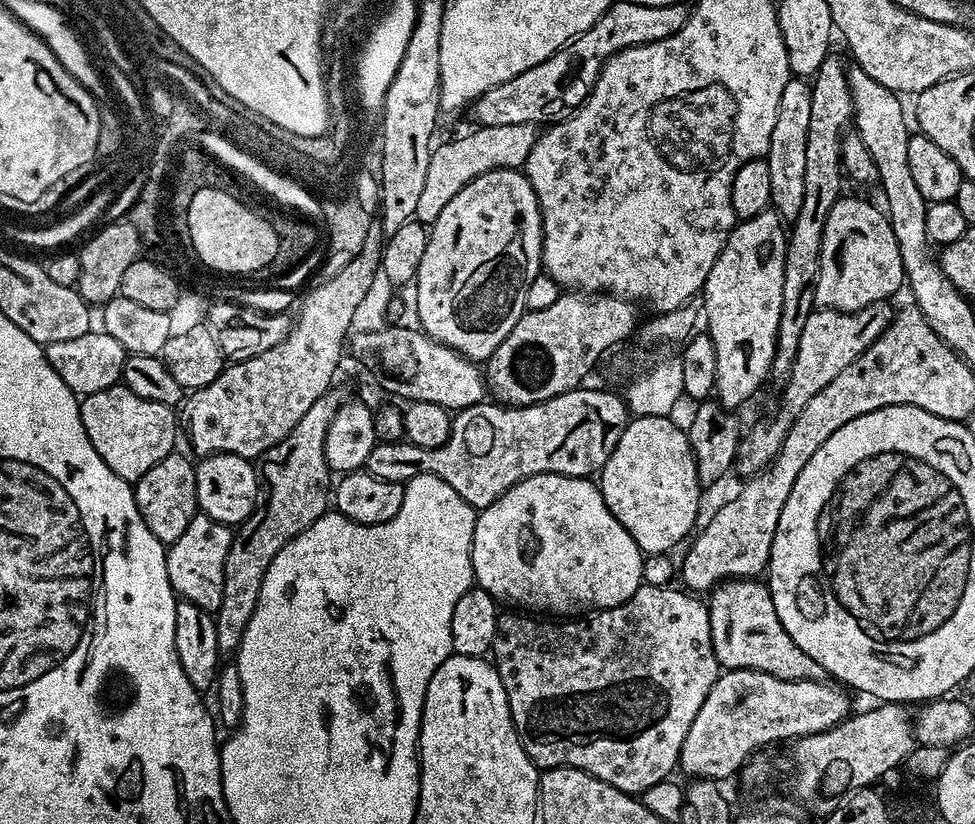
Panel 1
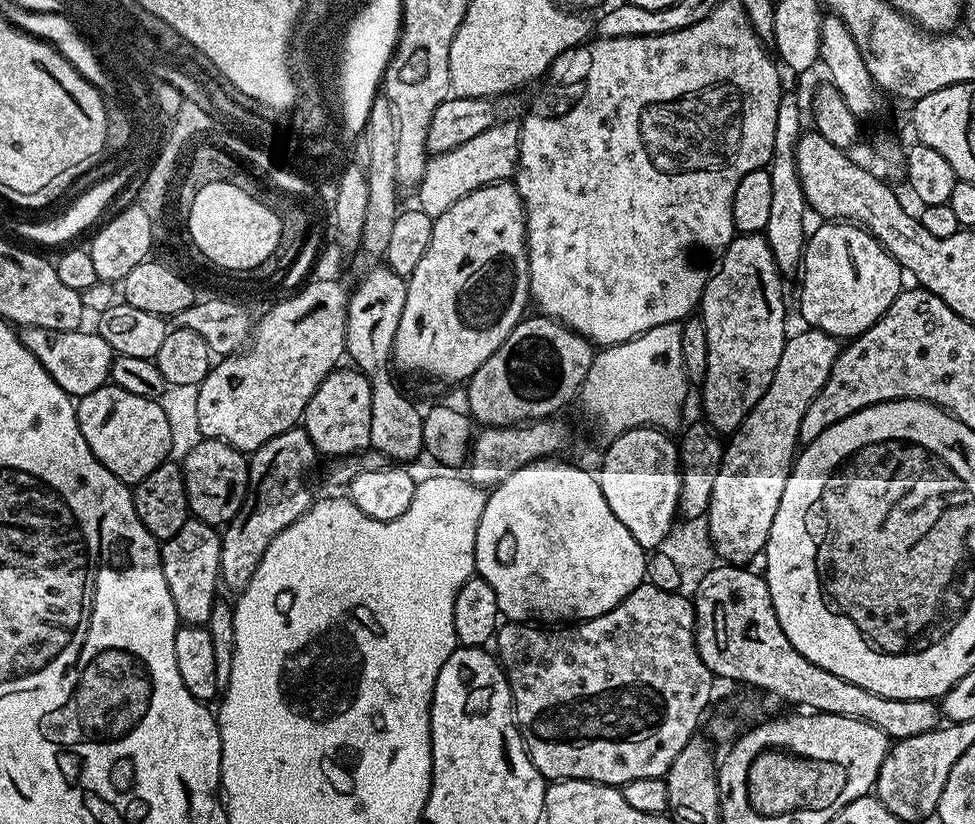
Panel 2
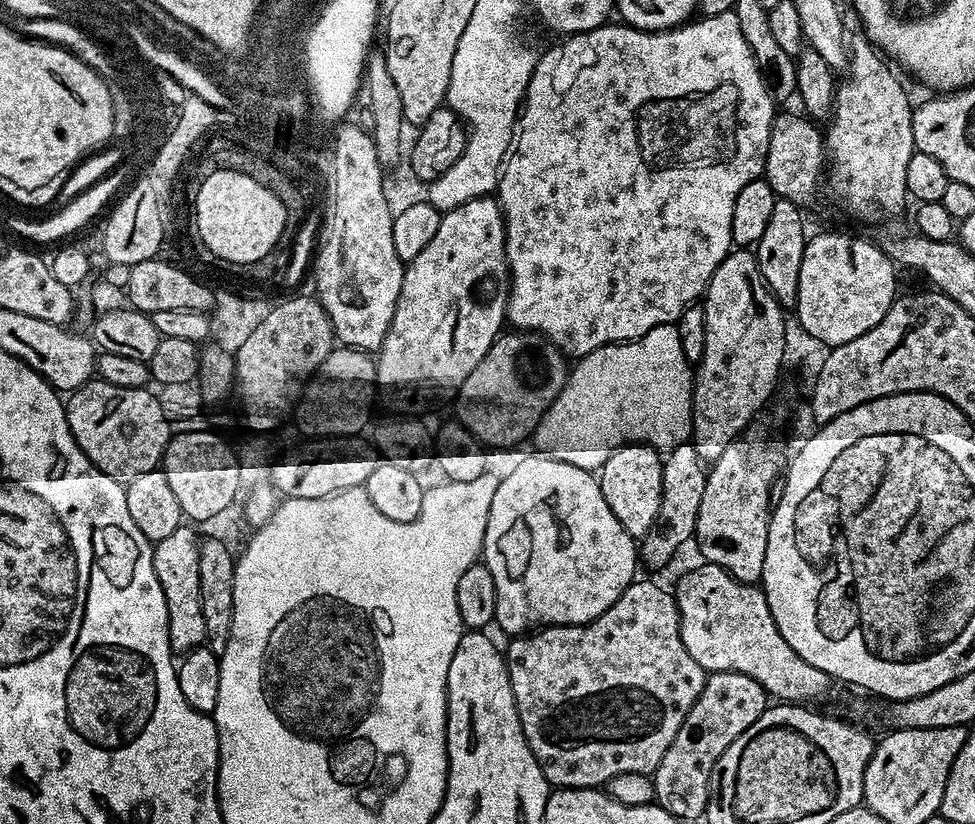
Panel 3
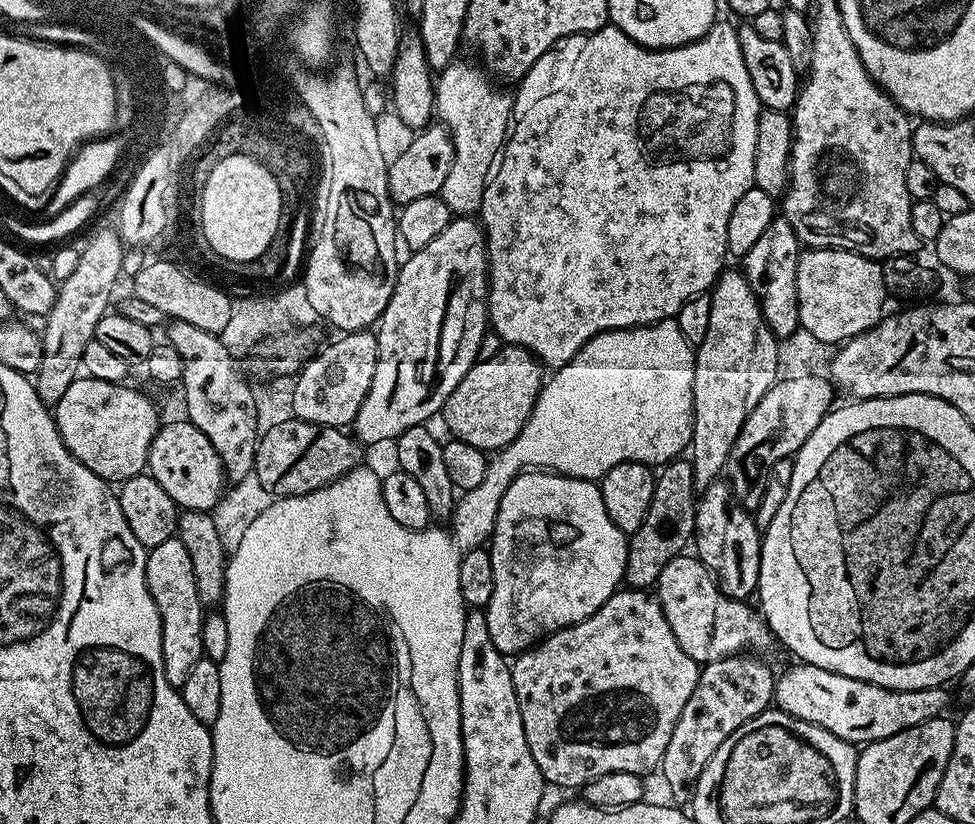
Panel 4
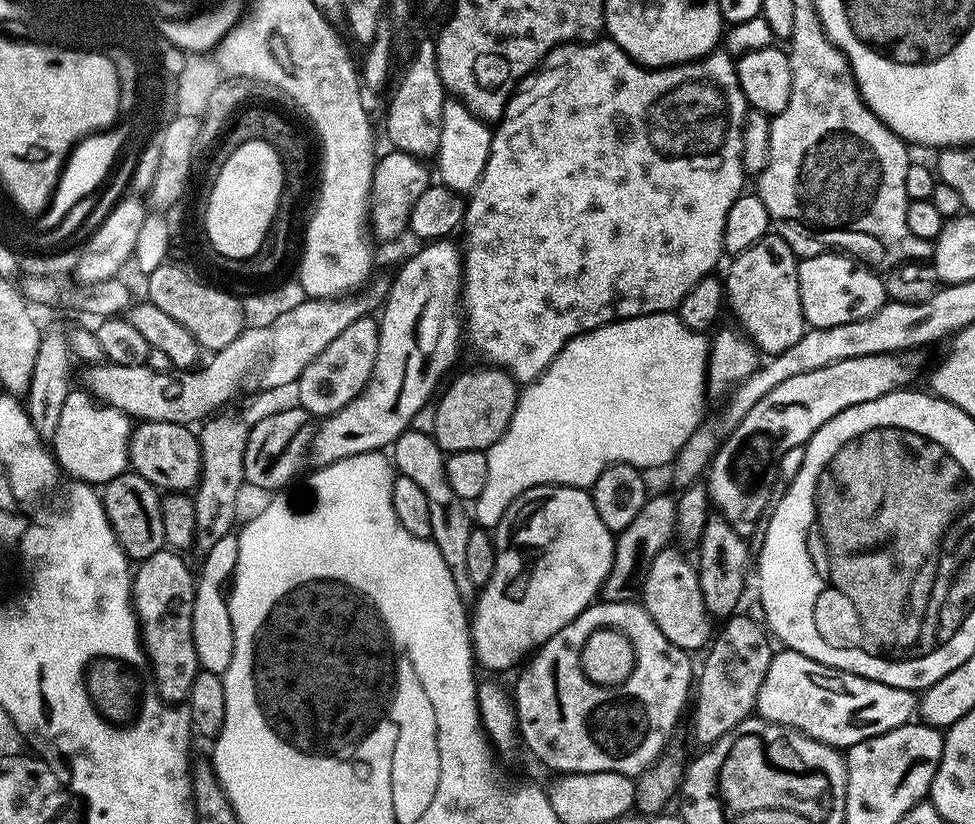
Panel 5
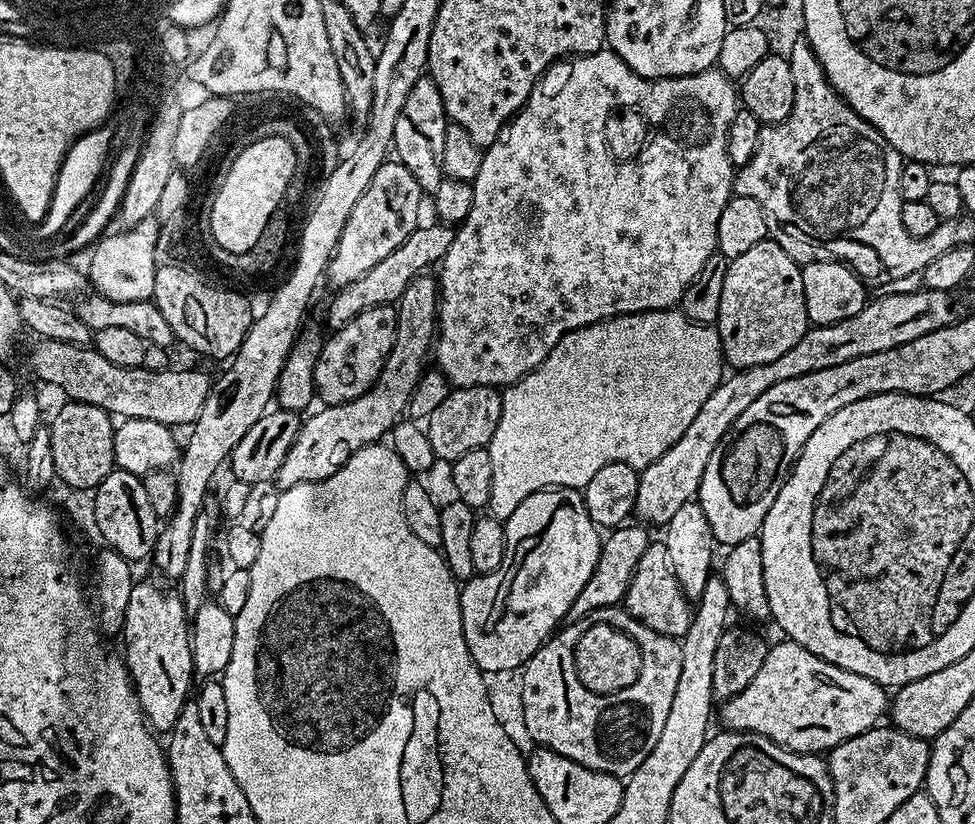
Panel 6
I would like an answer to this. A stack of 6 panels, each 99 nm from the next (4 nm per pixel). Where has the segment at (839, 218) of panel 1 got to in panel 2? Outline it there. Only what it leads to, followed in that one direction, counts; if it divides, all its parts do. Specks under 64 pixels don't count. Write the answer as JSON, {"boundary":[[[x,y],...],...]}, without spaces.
{"boundary":[[[824,222],[821,223],[821,228],[811,229],[810,235],[807,237],[804,246],[804,259],[802,261],[802,275],[800,280],[800,316],[805,321],[803,322],[807,327],[817,328],[826,334],[835,336],[837,338],[855,338],[862,335],[866,330],[870,330],[870,326],[874,326],[886,314],[886,310],[890,310],[890,306],[894,302],[894,298],[898,298],[898,294],[902,290],[902,283],[900,284],[900,276],[902,277],[902,269],[899,262],[897,262],[890,253],[882,247],[875,238],[871,236],[865,228],[851,222]]]}

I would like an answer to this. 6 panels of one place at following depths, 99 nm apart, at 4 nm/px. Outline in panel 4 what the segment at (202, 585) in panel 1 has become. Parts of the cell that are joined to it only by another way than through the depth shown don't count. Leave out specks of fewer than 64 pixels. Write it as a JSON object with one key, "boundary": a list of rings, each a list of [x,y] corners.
{"boundary":[[[173,538],[154,546],[148,553],[146,562],[146,586],[154,598],[154,602],[160,611],[162,622],[162,654],[164,655],[164,669],[168,671],[168,680],[176,688],[184,685],[184,676],[188,672],[189,662],[201,659],[203,640],[200,635],[203,632],[205,609],[198,598],[198,586],[194,582],[194,566],[190,563],[190,553],[186,546],[182,546],[179,538]]]}

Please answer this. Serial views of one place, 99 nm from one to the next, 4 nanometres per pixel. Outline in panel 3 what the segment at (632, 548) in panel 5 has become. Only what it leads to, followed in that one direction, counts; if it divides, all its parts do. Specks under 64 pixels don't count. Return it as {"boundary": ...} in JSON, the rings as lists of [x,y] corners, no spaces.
{"boundary":[[[692,442],[679,444],[663,457],[662,502],[658,506],[658,518],[650,526],[638,544],[638,556],[648,568],[664,568],[676,556],[676,551],[696,534],[698,506],[702,502],[702,490],[706,490],[708,468],[698,456]]]}

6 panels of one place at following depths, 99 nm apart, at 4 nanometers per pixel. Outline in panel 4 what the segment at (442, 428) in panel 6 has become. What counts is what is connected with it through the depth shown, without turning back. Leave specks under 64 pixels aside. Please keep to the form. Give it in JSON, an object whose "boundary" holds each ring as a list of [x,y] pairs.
{"boundary":[[[513,344],[500,346],[493,356],[486,356],[477,359],[466,378],[458,382],[443,406],[442,417],[455,439],[485,450],[499,450],[519,434],[530,418],[546,372],[531,352]]]}

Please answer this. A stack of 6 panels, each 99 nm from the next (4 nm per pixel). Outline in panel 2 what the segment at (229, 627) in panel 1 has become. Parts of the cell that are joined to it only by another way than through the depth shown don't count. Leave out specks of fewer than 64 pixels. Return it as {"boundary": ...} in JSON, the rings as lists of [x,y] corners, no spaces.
{"boundary":[[[297,426],[270,438],[257,452],[251,453],[248,460],[248,495],[244,505],[238,510],[233,520],[229,520],[220,537],[220,578],[223,587],[228,587],[232,594],[239,594],[254,578],[266,546],[279,532],[286,530],[313,504],[314,495],[308,489],[308,480],[304,475],[318,460],[316,447],[304,433],[303,427]]]}

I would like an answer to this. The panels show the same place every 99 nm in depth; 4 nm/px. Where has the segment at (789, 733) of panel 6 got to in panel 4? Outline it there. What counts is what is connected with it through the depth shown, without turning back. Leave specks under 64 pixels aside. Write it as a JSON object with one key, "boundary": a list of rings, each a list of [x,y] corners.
{"boundary":[[[803,662],[793,663],[793,668],[788,668],[781,674],[774,684],[774,704],[779,711],[790,714],[799,720],[810,722],[814,726],[822,726],[830,730],[838,738],[848,741],[853,746],[872,744],[875,740],[890,738],[902,729],[918,726],[922,722],[934,719],[941,715],[948,704],[947,687],[927,688],[926,690],[910,690],[909,692],[895,692],[893,688],[883,688],[858,678],[846,678],[837,672],[822,670],[813,664]]]}

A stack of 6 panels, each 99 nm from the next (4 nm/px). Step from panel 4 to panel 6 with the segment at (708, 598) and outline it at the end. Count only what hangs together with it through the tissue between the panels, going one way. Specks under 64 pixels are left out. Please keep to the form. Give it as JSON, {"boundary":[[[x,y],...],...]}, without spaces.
{"boundary":[[[662,542],[649,543],[646,554],[642,554],[638,562],[636,573],[622,604],[635,620],[642,621],[658,634],[673,638],[682,638],[686,634],[694,608],[678,586],[678,578],[674,578],[674,570],[670,566],[670,554],[666,554],[666,546]]]}

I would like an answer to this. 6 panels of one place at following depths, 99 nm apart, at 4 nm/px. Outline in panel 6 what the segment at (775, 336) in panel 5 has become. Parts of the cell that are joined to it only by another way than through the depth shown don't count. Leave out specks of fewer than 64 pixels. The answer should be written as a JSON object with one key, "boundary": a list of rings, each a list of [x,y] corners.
{"boundary":[[[769,239],[758,242],[758,246],[750,246],[746,254],[738,254],[738,258],[729,260],[726,278],[722,282],[722,302],[718,302],[718,318],[714,327],[720,336],[724,359],[733,369],[753,368],[774,362],[774,358],[782,358],[782,354],[786,354],[794,342],[807,334],[810,321],[806,314],[800,269],[797,260],[790,258],[790,254],[786,254],[778,242]]]}

